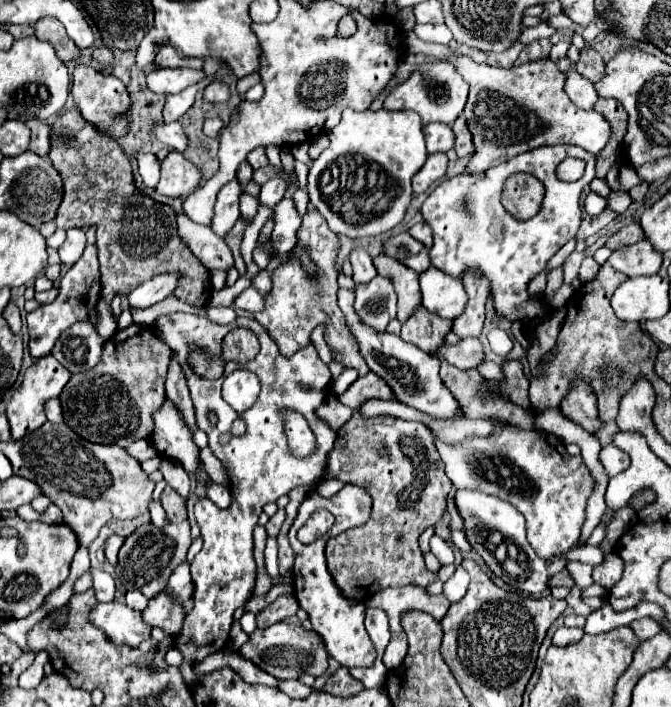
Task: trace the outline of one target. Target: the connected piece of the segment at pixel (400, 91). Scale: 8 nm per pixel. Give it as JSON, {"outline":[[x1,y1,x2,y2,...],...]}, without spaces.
{"outline":[[437,62,437,64,425,64,421,66,407,82,395,86,391,94,385,98,383,108,385,110,413,110,421,116,423,124,429,122,445,122,453,124,455,118,463,112,467,102,467,82,457,74,453,64]]}

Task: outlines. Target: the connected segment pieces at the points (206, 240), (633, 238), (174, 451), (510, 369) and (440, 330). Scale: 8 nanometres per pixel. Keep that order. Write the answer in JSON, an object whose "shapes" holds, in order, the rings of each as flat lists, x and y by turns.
{"shapes":[[[177,212,177,226,181,240,207,266,207,270,217,268,227,272,229,266,233,266,231,250,209,226,199,226,191,222,183,212]],[[633,222,633,224,621,228,619,232,615,232,615,234,605,242,605,246,611,248,611,250,617,250,617,248,623,248,623,246,629,246,629,244,639,242,643,236,645,236,645,234,643,234,643,228,639,226,639,222]],[[165,400,163,408,155,414,155,430,151,434,151,442,161,456,181,462,189,474,195,474,199,464,199,450,193,444,191,432,183,418,177,414,177,408,169,400]],[[507,360,501,368,503,368,507,380,505,382,487,382,487,384,497,384,501,388,503,396,509,398,513,404,517,404,521,408,529,408,529,396,527,396,529,380,523,374,523,366,515,360]],[[423,306,405,322,401,328,401,340,419,346,427,354,435,354,441,346,445,334,451,330,451,320,445,320,437,314,429,314]]]}

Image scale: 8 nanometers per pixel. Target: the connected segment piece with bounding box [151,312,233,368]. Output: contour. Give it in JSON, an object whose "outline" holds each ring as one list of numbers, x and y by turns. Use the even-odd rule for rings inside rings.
{"outline":[[177,312,157,318,151,328,155,336,165,342,171,352,175,352,181,368,185,368,189,358,189,342,197,342,199,346,207,348,209,354,217,356,221,354,221,342,225,334,233,330,233,322,221,326,205,316]]}

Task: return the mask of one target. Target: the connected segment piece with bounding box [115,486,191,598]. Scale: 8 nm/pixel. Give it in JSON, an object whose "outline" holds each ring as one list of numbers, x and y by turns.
{"outline":[[165,486,163,494,161,494,161,502,163,502,163,508,167,512,169,524,163,528,157,528,151,522,139,526,133,534,129,534,125,538,125,542,119,550,117,566,115,566,117,578,123,578,129,588,139,588,147,598,157,596,165,588,173,570,181,562,185,562,185,554,191,546,191,532,189,532,185,498,179,496,171,486]]}

